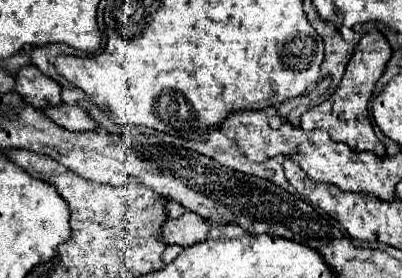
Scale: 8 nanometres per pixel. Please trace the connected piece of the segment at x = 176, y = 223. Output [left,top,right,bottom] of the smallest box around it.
[160,213,208,247]

